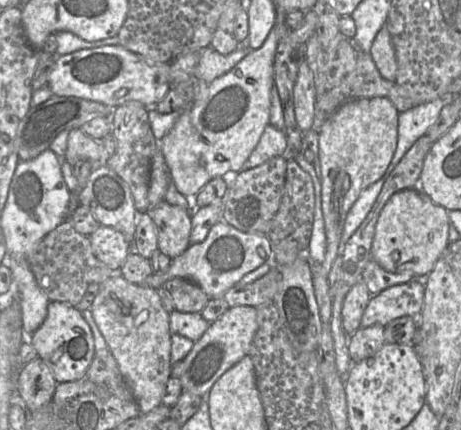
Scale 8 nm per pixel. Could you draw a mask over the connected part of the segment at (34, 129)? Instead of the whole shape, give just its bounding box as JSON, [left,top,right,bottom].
[16,96,113,161]

